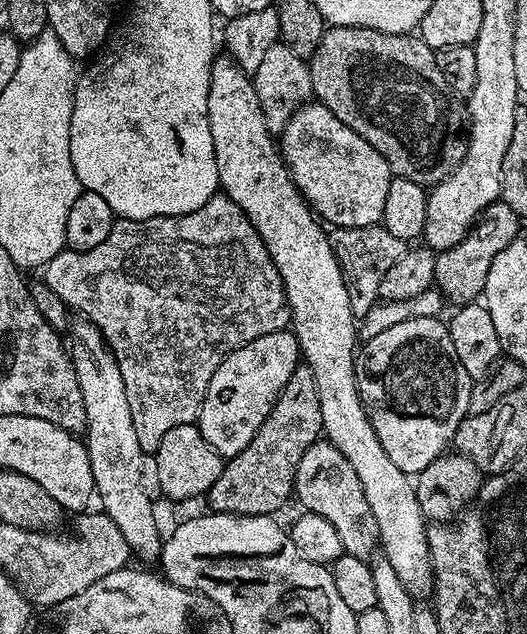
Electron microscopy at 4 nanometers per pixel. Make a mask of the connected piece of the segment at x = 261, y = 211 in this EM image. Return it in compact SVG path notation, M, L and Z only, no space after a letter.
M227 55L217 56L212 62L210 75L210 91L208 92L208 122L210 135L214 139L214 155L218 167L219 188L223 196L229 197L250 219L252 226L258 231L274 267L278 267L278 275L284 284L284 300L290 314L290 329L296 335L300 344L303 364L314 371L314 383L318 383L318 403L322 403L322 419L324 420L323 436L332 442L346 460L358 479L362 482L362 491L366 491L366 503L370 503L370 511L374 511L374 519L378 519L378 535L383 560L394 567L398 579L406 587L406 591L420 599L433 592L432 556L428 551L428 525L420 504L416 498L416 487L413 478L402 472L386 455L385 448L378 441L378 435L370 423L368 413L358 391L356 382L356 358L358 356L358 318L350 307L350 295L346 295L346 283L342 279L340 264L336 258L336 250L311 205L304 200L298 191L294 179L288 174L288 167L280 155L274 135L266 127L266 119L262 115L262 107L258 103L258 95L252 86L252 78L233 63Z

